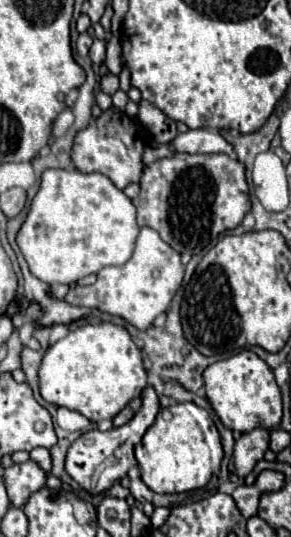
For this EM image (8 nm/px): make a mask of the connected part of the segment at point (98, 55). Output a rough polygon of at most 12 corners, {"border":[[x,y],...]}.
{"border":[[95,38],[89,58],[101,66],[105,62],[107,40]]}

